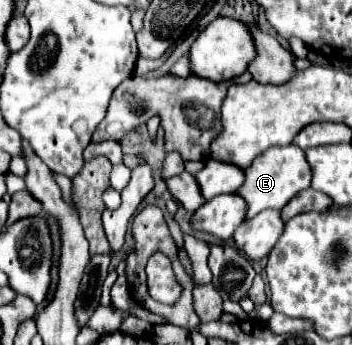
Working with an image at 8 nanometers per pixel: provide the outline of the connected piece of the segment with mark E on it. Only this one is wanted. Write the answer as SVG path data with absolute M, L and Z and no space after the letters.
M289 144L289 146L269 148L267 152L263 152L263 156L255 158L253 164L245 170L245 182L237 190L237 194L243 196L245 202L249 204L247 218L253 218L267 208L281 210L297 192L307 190L309 186L311 186L311 166L305 158L305 152L299 146Z

